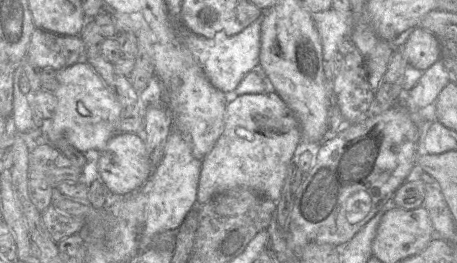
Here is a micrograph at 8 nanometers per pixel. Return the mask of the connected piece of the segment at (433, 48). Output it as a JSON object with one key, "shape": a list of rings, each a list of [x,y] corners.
{"shape":[[[420,27],[410,30],[397,45],[401,45],[403,57],[408,65],[421,71],[425,71],[441,58],[437,37]]]}

